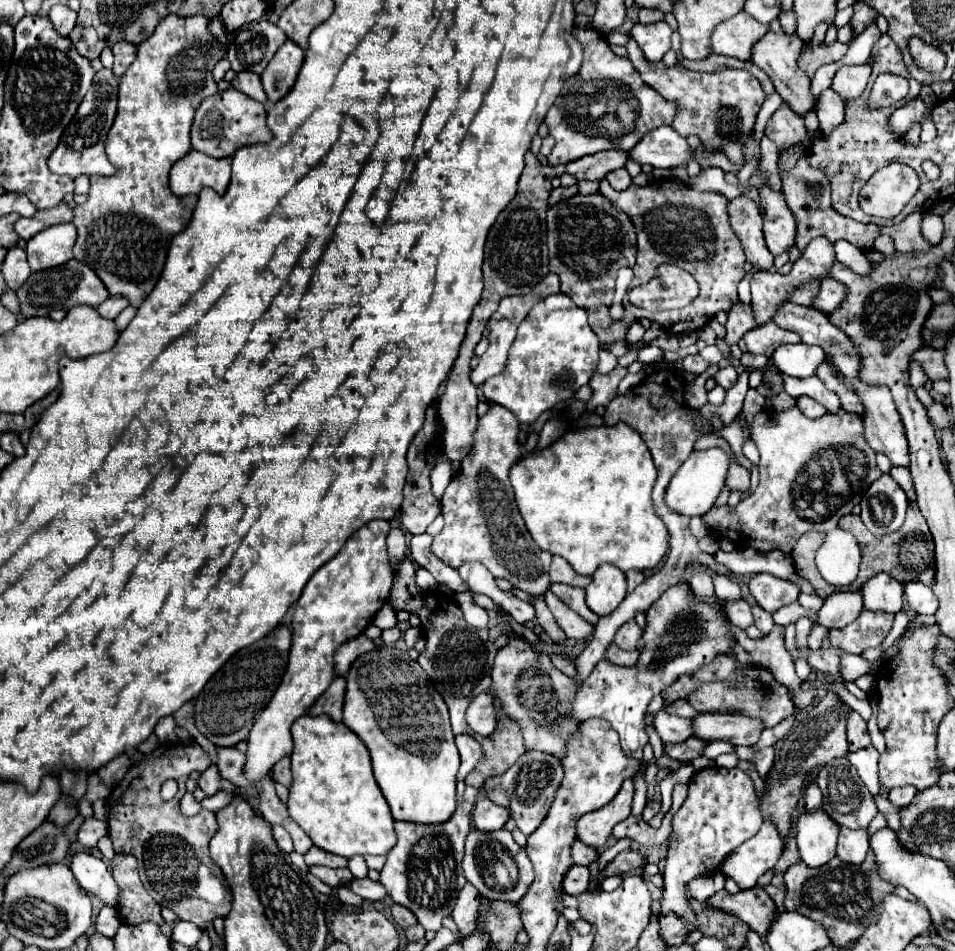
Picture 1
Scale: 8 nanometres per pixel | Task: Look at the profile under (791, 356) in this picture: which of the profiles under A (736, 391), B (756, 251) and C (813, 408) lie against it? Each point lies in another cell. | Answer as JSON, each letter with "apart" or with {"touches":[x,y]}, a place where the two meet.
{"A":"apart","B":"apart","C":"apart"}

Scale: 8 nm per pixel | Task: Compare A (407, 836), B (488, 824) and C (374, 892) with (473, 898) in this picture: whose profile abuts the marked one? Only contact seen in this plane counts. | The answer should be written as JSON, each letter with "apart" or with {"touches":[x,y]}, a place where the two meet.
{"A":{"touches":[457,898]},"B":"apart","C":"apart"}

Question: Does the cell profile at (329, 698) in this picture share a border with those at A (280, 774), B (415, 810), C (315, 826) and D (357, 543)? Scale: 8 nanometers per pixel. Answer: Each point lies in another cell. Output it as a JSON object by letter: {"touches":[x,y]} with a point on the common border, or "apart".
{"A":"apart","B":{"touches":[344,698]},"C":{"touches":[328,716]},"D":{"touches":[321,694]}}

